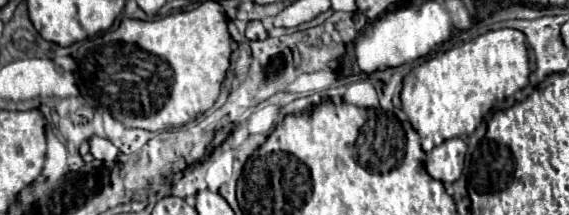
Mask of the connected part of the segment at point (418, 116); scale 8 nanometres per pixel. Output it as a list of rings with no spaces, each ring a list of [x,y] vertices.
[[[513,28],[493,30],[415,66],[403,80],[403,110],[421,136],[423,150],[431,152],[449,138],[473,134],[493,104],[529,84],[529,72],[525,34]]]

